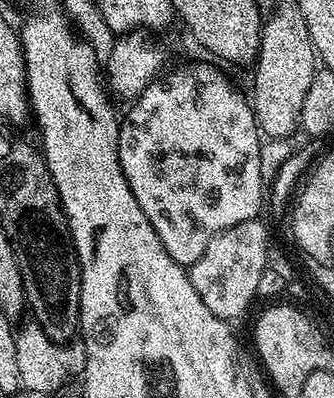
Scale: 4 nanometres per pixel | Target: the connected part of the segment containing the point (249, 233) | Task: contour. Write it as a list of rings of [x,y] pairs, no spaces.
[[[256,217],[249,221],[241,221],[241,225],[233,225],[213,241],[201,253],[197,262],[189,268],[189,274],[197,293],[201,293],[201,301],[213,309],[217,317],[228,321],[235,321],[238,315],[247,311],[247,306],[257,299],[257,281],[261,278],[263,270],[268,268],[267,227],[262,218]]]

